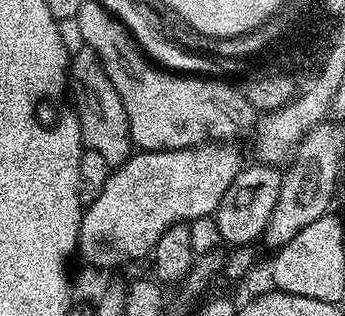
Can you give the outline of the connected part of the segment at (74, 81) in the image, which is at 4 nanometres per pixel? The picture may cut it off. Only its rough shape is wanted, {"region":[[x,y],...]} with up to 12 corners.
{"region":[[98,52],[70,58],[87,149],[115,168],[134,153],[126,108]]}

